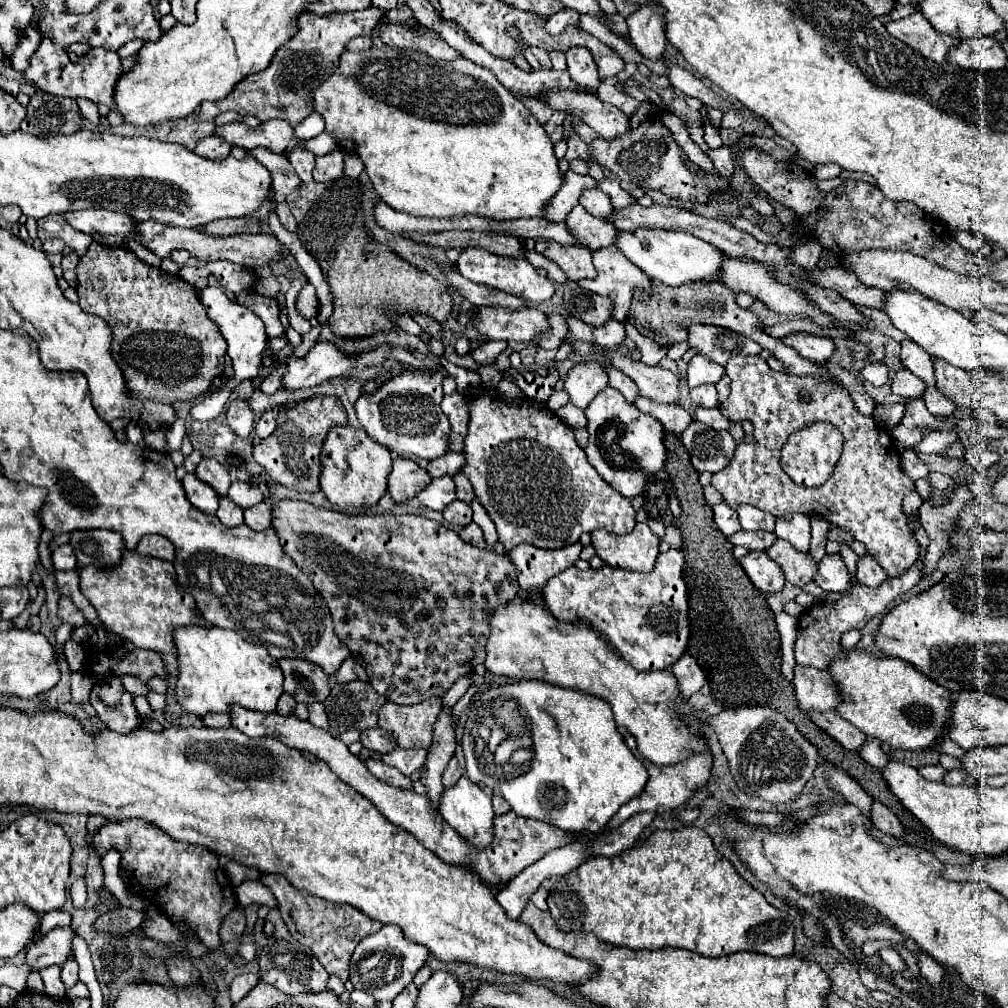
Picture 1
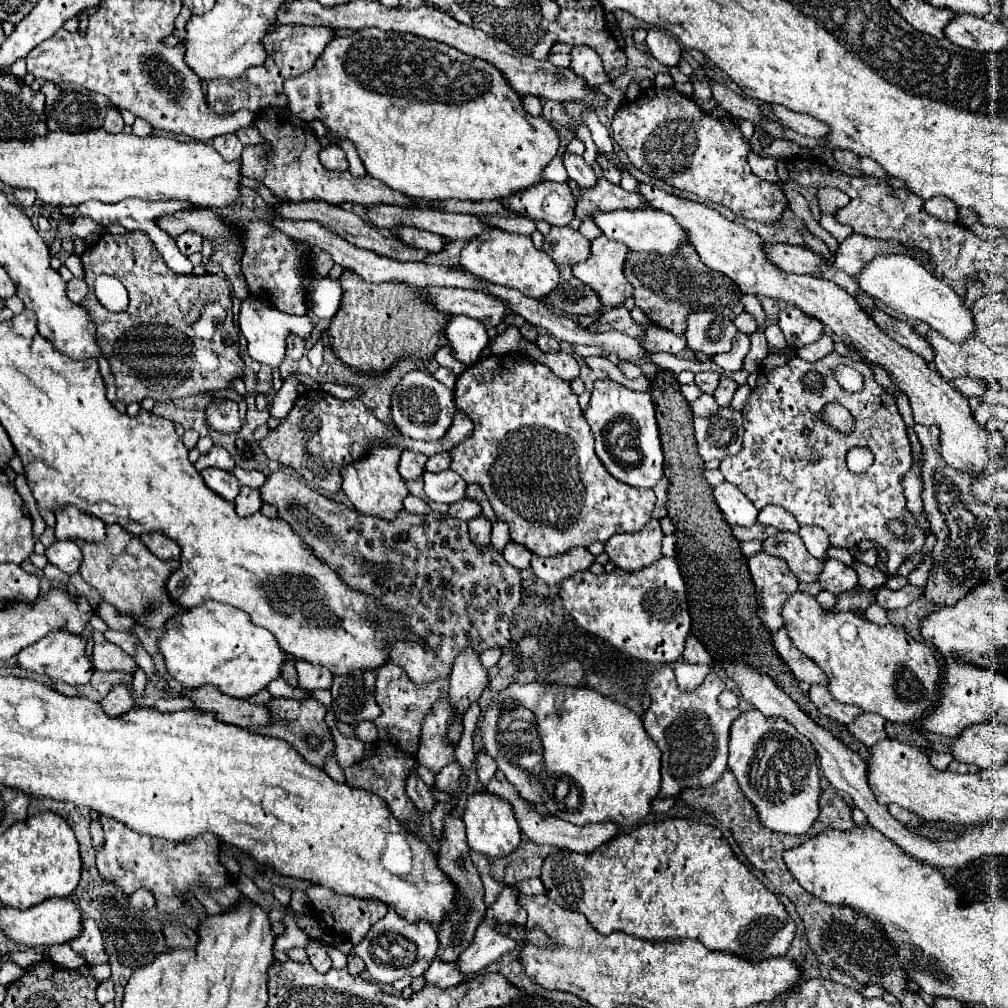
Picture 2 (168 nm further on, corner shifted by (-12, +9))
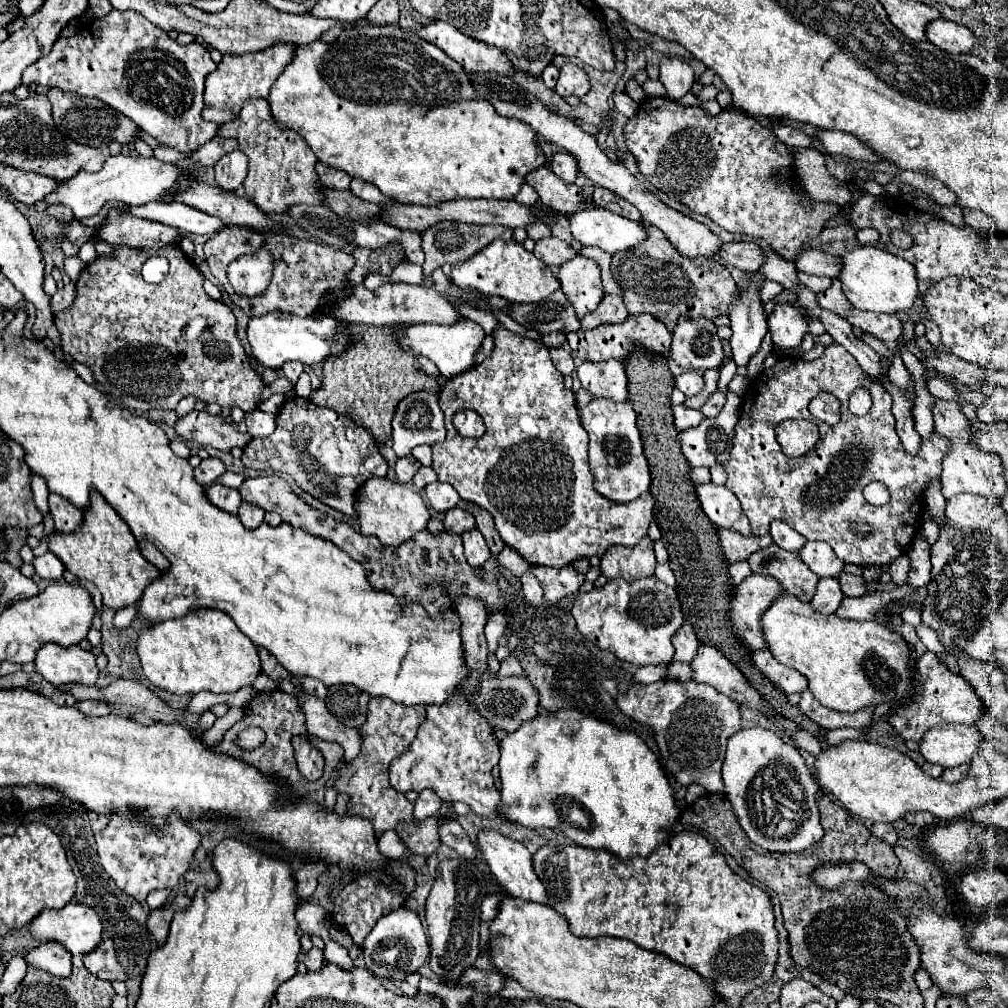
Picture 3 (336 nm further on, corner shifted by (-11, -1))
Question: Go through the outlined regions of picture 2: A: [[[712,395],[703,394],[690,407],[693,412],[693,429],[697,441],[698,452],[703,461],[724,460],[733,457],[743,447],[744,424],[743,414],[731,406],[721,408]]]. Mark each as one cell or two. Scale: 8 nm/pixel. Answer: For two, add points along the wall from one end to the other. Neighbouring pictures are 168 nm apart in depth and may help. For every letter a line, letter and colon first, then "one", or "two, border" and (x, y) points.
A: two, border (720, 407), (717, 412), (709, 416), (693, 416)

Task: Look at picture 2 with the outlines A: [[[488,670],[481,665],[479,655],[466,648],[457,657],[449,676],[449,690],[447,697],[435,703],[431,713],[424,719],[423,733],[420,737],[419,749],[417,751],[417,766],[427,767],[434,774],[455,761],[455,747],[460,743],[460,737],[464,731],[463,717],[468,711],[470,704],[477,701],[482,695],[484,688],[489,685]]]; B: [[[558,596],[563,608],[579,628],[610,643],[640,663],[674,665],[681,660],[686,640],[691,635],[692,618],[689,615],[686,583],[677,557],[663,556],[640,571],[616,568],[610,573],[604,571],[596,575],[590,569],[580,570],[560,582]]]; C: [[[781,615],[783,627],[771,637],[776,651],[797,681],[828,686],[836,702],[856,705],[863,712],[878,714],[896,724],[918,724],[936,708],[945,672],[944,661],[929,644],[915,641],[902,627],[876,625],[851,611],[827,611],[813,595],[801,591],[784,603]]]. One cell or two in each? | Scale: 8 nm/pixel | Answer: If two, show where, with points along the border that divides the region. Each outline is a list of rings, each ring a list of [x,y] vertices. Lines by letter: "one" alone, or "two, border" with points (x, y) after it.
A: two, border (447, 696), (452, 715), (446, 724), (444, 738), (454, 748)
B: one
C: two, border (783, 626), (787, 628), (787, 634), (793, 644), (806, 654), (827, 676), (827, 685)

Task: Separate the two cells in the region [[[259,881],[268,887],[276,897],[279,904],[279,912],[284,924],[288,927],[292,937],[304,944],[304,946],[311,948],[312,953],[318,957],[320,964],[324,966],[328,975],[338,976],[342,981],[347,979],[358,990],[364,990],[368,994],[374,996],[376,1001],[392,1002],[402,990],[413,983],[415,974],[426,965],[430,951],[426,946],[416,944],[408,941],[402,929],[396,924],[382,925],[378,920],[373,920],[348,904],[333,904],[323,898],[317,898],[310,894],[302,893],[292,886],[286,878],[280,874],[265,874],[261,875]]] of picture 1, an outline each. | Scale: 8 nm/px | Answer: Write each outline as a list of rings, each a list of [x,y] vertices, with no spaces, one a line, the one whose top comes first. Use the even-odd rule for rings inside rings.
[[[280,874],[261,875],[259,881],[276,897],[281,918],[292,937],[311,948],[328,975],[334,974],[342,981],[349,979],[349,962],[354,949],[365,936],[380,930],[381,922],[366,916],[354,906],[333,904],[323,898],[302,893]]]
[[[386,924],[365,936],[354,949],[349,962],[349,980],[358,990],[374,996],[376,1001],[392,1002],[402,990],[413,983],[415,974],[426,965],[430,951],[426,946],[408,941],[396,924]]]

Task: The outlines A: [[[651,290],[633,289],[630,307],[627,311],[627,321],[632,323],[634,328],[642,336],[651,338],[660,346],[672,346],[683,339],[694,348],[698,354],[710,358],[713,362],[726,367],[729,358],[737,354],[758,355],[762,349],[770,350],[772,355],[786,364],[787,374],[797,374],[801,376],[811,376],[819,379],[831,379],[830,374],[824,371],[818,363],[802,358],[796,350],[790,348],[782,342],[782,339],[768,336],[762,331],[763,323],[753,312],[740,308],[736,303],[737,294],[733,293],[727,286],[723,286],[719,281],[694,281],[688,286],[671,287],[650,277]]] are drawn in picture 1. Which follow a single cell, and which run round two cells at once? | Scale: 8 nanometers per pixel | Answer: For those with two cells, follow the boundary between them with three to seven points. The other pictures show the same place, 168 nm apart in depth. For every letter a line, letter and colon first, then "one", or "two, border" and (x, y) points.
A: two, border (687, 338), (686, 328), (692, 322), (708, 323), (741, 333), (763, 348)

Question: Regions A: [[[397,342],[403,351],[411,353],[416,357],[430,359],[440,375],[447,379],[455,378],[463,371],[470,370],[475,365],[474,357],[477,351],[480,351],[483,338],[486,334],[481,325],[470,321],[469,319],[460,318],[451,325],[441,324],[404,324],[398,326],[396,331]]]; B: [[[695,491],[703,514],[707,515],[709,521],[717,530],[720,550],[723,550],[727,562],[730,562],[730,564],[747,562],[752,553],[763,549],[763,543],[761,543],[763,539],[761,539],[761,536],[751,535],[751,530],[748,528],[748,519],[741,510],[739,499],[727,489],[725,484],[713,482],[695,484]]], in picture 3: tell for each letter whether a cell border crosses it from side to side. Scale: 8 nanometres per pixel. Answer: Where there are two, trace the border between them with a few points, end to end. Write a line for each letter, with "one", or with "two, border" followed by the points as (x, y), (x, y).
A: one
B: two, border (715, 527), (725, 526), (734, 528), (745, 535), (750, 534)

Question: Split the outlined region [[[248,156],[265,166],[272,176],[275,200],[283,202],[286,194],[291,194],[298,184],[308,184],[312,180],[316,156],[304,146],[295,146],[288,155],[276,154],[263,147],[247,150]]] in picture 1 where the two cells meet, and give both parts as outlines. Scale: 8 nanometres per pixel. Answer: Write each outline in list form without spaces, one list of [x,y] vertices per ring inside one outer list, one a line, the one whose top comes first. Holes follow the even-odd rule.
[[[295,146],[287,157],[301,182],[308,184],[312,180],[312,170],[315,168],[315,154],[304,146]]]
[[[263,147],[247,150],[247,154],[253,156],[259,164],[265,166],[270,172],[272,176],[271,190],[274,191],[275,200],[278,203],[285,200],[286,194],[294,192],[298,188],[298,184],[303,184],[294,167],[290,164],[287,155],[276,154]]]

